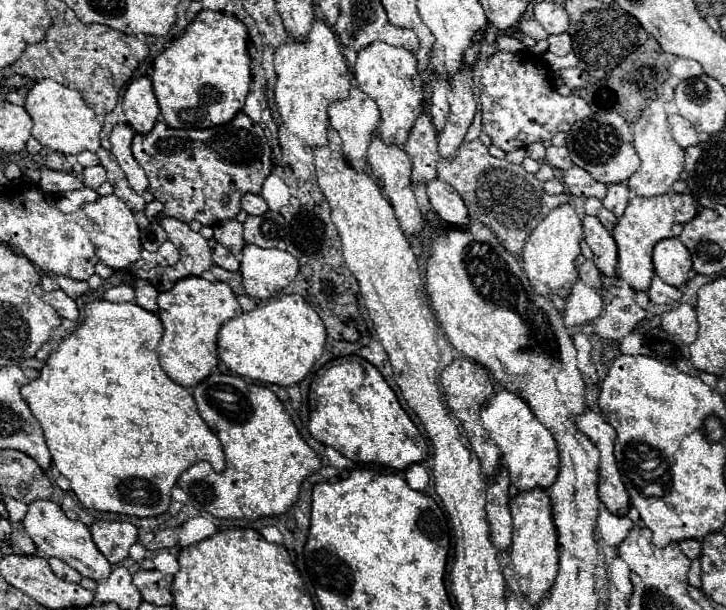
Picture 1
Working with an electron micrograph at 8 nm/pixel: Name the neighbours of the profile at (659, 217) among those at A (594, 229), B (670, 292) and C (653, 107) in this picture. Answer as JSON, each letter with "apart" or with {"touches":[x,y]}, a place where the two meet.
{"A":{"touches":[618,252]},"B":{"touches":[650,281]},"C":{"touches":[652,195]}}

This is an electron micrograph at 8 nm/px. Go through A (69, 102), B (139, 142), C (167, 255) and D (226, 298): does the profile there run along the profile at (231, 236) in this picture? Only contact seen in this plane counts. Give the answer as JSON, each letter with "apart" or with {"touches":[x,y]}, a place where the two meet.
{"A":"apart","B":{"touches":[223,220]},"C":"apart","D":"apart"}

